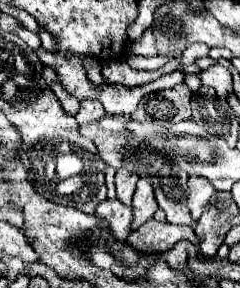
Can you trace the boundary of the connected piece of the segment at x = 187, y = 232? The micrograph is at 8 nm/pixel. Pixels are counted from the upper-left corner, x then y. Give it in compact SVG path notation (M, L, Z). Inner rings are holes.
M156 219L146 221L142 227L132 231L126 239L128 245L142 253L164 253L172 249L178 241L190 241L192 245L198 245L200 239L192 231L192 227L186 225L172 225L172 223L158 223Z

